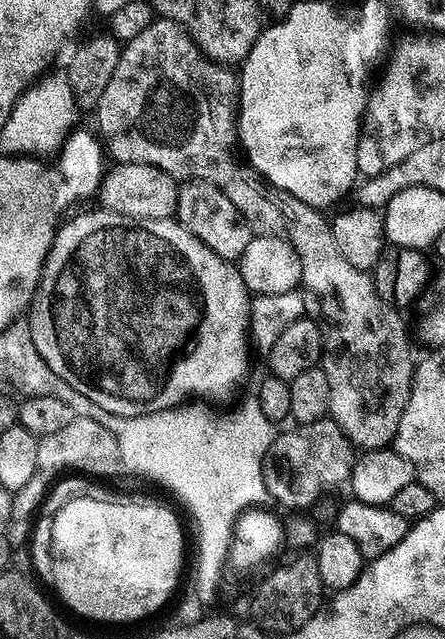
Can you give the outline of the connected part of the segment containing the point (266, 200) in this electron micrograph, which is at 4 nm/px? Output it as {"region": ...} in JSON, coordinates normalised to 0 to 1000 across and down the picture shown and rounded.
{"region":[[[371,28],[348,33],[348,38],[344,33],[330,36],[326,44],[308,45],[281,64],[261,110],[252,110],[252,122],[220,155],[216,207],[234,221],[236,236],[249,246],[256,243],[254,249],[267,255],[339,257],[393,279],[470,282],[512,304],[521,322],[544,332],[544,340],[562,349],[573,365],[631,369],[658,385],[679,412],[676,449],[690,477],[701,479],[703,499],[712,501],[715,515],[724,518],[719,574],[737,585],[739,656],[760,662],[798,703],[843,707],[847,701],[879,700],[908,648],[908,635],[917,635],[935,574],[935,563],[921,559],[919,541],[903,534],[894,495],[885,490],[892,487],[872,471],[854,466],[831,426],[800,423],[791,410],[780,410],[760,396],[742,365],[742,344],[724,340],[730,336],[717,327],[598,286],[573,263],[539,249],[530,236],[537,222],[528,114],[524,119],[517,114],[524,111],[458,86],[407,38]]]}

